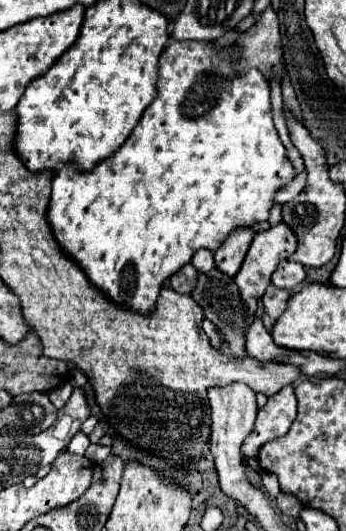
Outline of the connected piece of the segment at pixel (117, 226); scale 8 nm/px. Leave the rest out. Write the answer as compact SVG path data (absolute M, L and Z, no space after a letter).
M171 39L171 43L165 47L159 59L159 83L157 83L157 97L155 101L143 111L141 121L129 135L129 139L107 159L97 163L91 171L79 171L75 163L65 163L53 177L53 193L49 203L49 217L51 229L55 233L55 239L67 251L87 273L93 285L97 285L107 297L111 297L115 303L121 303L123 307L133 307L141 313L147 313L153 309L155 299L159 295L159 289L163 281L177 273L185 263L191 261L193 253L201 247L207 247L211 251L217 251L219 245L225 241L225 237L241 225L255 225L257 221L265 221L269 217L269 209L275 203L275 195L295 179L295 167L291 165L287 157L287 149L281 143L277 129L273 125L271 117L271 99L269 99L269 83L263 77L263 73L239 73L235 67L241 61L241 49L237 45L225 45L219 47L215 43L195 43L195 41L177 41Z

